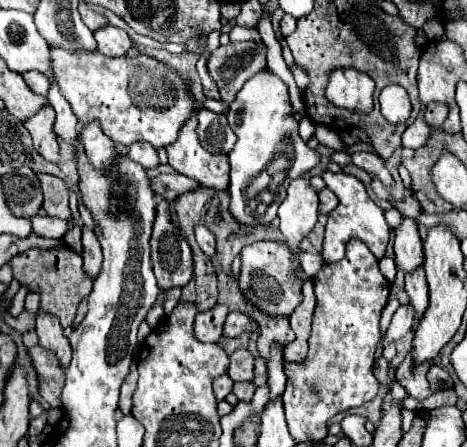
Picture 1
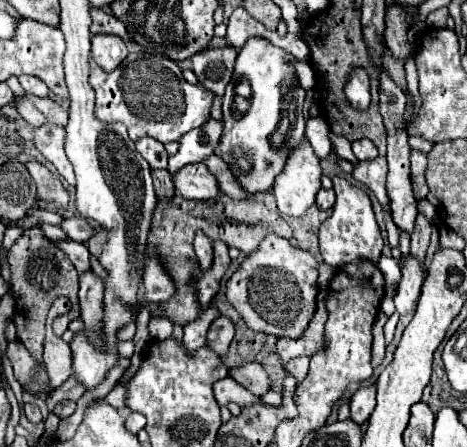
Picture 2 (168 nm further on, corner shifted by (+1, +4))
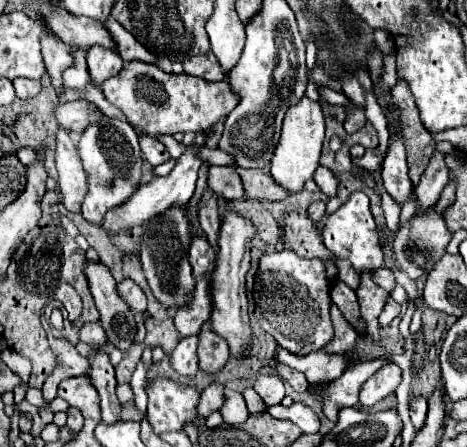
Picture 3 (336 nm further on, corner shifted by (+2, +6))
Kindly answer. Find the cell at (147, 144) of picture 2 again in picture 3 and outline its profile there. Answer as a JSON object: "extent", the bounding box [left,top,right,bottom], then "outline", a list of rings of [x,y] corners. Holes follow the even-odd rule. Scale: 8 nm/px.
{"extent":[139,136,169,166],"outline":[[[141,136],[141,138],[139,138],[139,144],[141,144],[143,158],[145,158],[149,164],[159,166],[159,164],[163,164],[163,162],[169,160],[169,152],[167,152],[165,144],[161,144],[157,138]]]}

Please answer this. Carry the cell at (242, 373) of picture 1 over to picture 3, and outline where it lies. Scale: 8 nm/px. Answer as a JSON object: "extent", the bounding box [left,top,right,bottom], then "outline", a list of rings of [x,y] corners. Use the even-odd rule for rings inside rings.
{"extent":[255,374,285,406],"outline":[[[259,374],[255,380],[255,390],[267,406],[279,404],[285,396],[285,386],[283,386],[281,378],[275,374]]]}

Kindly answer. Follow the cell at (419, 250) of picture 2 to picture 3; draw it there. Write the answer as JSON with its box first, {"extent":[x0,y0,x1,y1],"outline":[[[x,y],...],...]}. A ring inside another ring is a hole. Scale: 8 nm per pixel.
{"extent":[415,152,449,212],"outline":[[[435,152],[433,160],[429,162],[429,168],[425,170],[425,174],[421,176],[419,186],[415,188],[415,196],[417,196],[417,212],[427,212],[429,208],[433,208],[443,192],[443,188],[447,186],[449,176],[445,172],[445,162],[443,162],[443,154]]]}

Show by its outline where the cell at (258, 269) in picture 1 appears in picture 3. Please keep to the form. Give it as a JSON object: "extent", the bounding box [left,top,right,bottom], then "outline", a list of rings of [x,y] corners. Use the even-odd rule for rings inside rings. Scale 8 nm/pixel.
{"extent":[255,248,333,354],"outline":[[[291,248],[263,254],[255,278],[255,320],[279,346],[293,354],[309,354],[333,338],[329,320],[329,280],[321,260],[299,258]]]}

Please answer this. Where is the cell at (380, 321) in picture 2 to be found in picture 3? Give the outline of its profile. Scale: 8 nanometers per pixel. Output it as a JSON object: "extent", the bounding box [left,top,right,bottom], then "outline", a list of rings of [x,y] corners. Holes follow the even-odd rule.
{"extent":[357,272,389,342],"outline":[[[371,272],[361,276],[361,286],[357,288],[357,300],[361,308],[361,318],[365,322],[367,334],[377,342],[379,340],[378,317],[385,306],[389,293],[371,280]]]}

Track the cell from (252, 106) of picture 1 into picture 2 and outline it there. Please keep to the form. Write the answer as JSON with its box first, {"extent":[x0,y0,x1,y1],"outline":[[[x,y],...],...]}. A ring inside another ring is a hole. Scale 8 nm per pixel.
{"extent":[214,38,304,194],"outline":[[[248,38],[238,52],[234,78],[228,82],[226,94],[222,96],[224,130],[214,154],[230,164],[230,170],[250,194],[272,188],[288,154],[304,136],[304,88],[298,84],[296,70],[292,68],[294,62],[298,62],[294,54],[270,44],[266,38]],[[242,82],[250,88],[250,94],[246,96],[238,92]]]}

